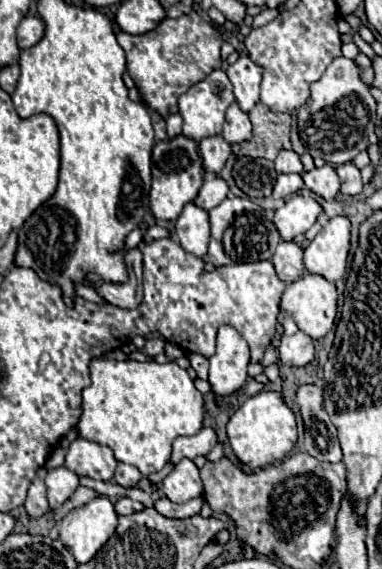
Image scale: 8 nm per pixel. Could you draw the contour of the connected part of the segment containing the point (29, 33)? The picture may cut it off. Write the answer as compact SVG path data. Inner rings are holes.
M25 17L17 27L17 41L21 49L33 47L37 41L41 41L45 33L45 25L39 17Z

